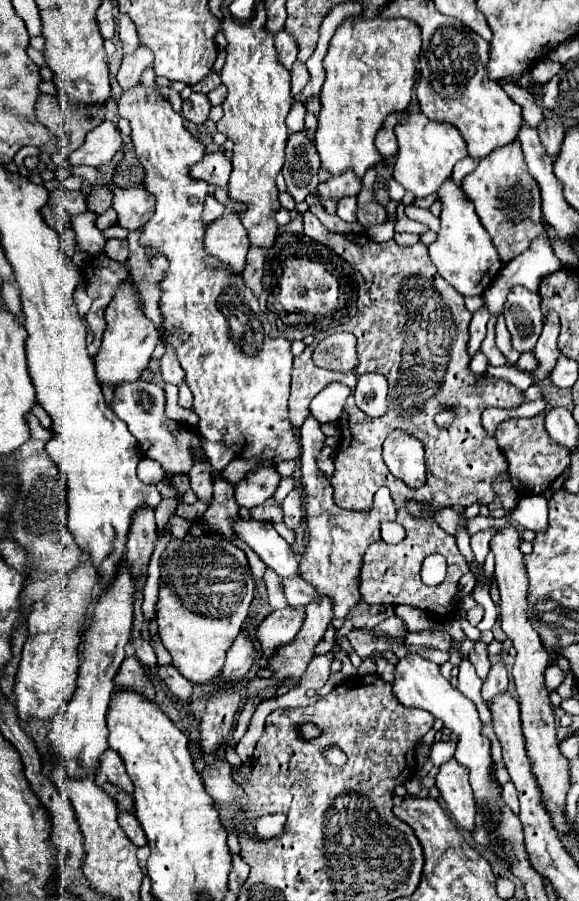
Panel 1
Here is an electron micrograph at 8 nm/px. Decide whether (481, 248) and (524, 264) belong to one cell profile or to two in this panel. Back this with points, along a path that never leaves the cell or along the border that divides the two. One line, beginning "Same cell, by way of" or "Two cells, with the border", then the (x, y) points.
Two cells, with the border (482, 296), (483, 293), (486, 292), (486, 290), (491, 286), (491, 283), (498, 277), (498, 274), (500, 273), (500, 270), (502, 269), (503, 265)

